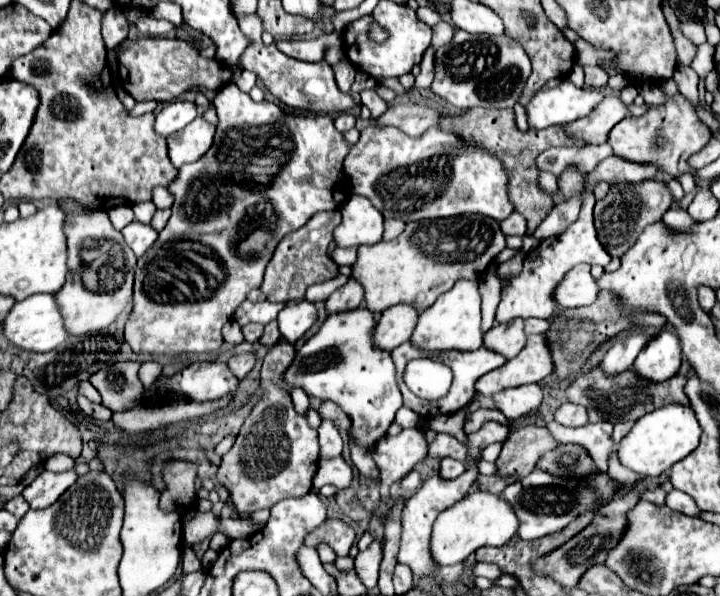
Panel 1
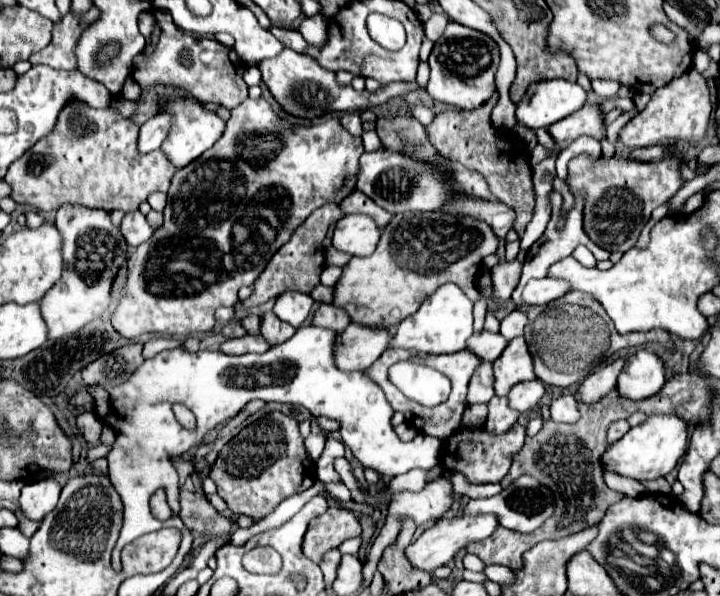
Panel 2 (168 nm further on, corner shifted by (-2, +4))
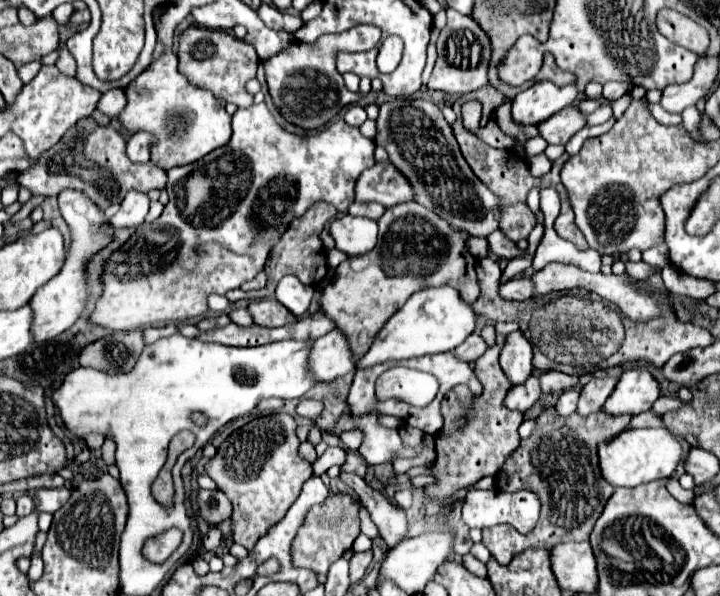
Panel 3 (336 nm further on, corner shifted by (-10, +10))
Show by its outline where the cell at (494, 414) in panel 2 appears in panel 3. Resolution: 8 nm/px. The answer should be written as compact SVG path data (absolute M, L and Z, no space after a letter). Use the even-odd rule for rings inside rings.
M530 376L524 384L520 386L512 386L510 392L506 394L506 408L508 410L518 410L518 412L526 412L534 406L534 402L540 398L540 386L538 386L538 378Z

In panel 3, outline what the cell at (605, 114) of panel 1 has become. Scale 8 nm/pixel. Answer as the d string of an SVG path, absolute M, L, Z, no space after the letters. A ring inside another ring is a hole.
M568 106L558 114L554 114L550 120L542 122L538 130L548 144L556 145L566 144L576 134L576 130L582 130L584 126L586 126L586 114L582 114L576 106Z

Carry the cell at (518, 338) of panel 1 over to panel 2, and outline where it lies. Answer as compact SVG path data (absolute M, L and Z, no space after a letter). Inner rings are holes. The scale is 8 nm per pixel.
M482 330L480 334L472 334L466 342L466 350L476 354L480 360L488 360L488 362L494 362L502 350L506 348L508 340L502 336L502 334L492 334L492 332L486 332Z

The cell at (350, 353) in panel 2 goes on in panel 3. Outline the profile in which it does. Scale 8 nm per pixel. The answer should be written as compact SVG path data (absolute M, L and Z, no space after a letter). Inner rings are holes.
M336 328L330 334L318 338L312 346L310 354L310 368L314 376L322 382L340 378L348 372L354 372L360 358L354 358L346 336Z

